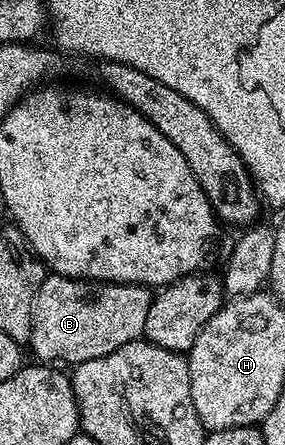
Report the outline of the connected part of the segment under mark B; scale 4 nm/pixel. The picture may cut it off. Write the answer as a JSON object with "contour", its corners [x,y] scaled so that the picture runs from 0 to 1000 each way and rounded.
{"contour":[[[165,613],[119,676],[102,784],[119,784],[133,802],[123,807],[147,818],[270,818],[379,800],[379,791],[407,791],[407,782],[435,782],[435,773],[481,769],[509,753],[530,667],[530,654],[505,643],[449,643],[439,634],[323,634],[295,625],[228,625],[218,616]]]}

